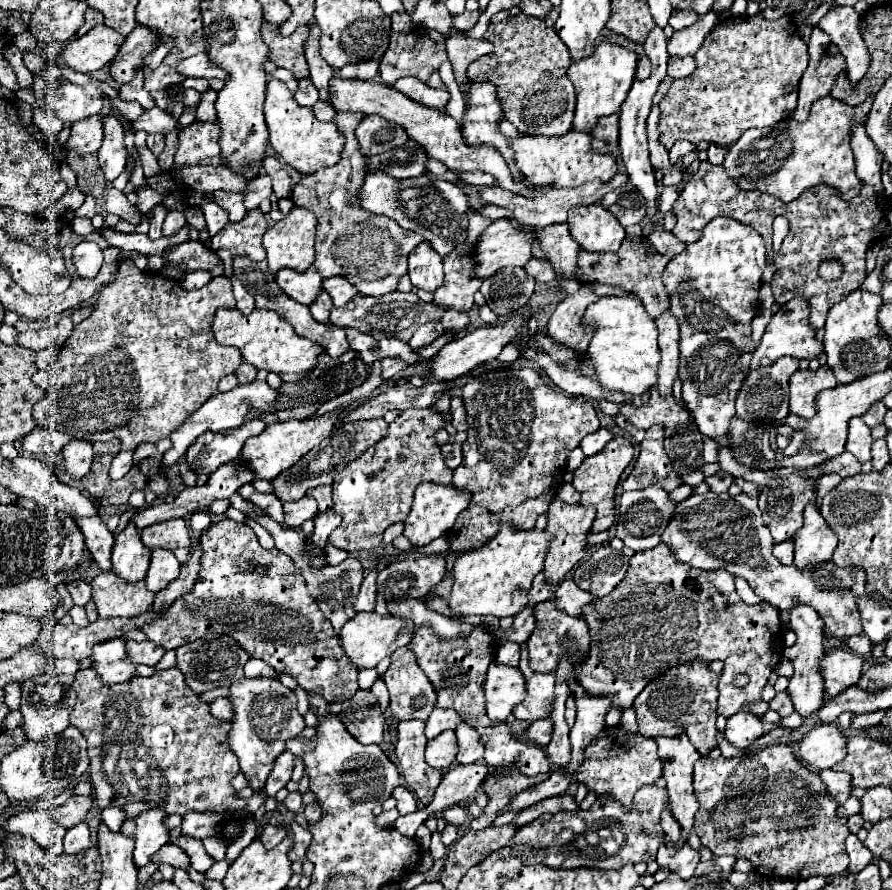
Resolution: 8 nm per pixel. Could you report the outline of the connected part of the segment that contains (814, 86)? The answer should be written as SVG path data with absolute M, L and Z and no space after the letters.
M815 26L811 32L811 40L807 42L809 46L809 66L799 82L799 100L797 108L789 112L789 118L797 122L805 122L811 110L811 104L823 96L829 94L835 76L845 70L845 60L843 56L829 58L825 54L825 48L831 44L829 36Z

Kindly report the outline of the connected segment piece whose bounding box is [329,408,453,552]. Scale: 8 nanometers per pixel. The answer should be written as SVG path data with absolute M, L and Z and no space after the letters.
M411 408L407 412L401 412L389 424L387 436L383 440L379 440L377 446L363 452L363 456L359 460L353 460L351 464L347 464L347 468L343 468L343 472L339 472L335 476L335 480L333 480L333 512L343 518L341 524L333 530L333 536L329 538L329 542L335 548L347 550L347 552L377 548L381 544L385 528L395 524L395 522L403 522L407 518L407 512L409 512L411 500L413 500L413 492L419 484L423 484L423 482L451 484L453 474L445 466L441 450L439 450L439 446L435 444L435 438L433 438L435 430L443 428L449 420L451 420L451 416L439 416L431 408L423 408L423 410Z

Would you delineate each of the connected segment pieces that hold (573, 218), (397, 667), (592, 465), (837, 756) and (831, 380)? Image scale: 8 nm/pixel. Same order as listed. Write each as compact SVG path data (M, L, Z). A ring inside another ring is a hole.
M599 204L573 206L569 210L567 224L571 236L587 252L615 252L625 238L625 230L619 220Z
M407 646L397 648L395 654L391 654L391 666L383 674L383 680L389 688L389 712L395 722L401 722L401 720L423 720L425 722L429 718L429 714L433 712L437 704L437 690L427 680L425 672L419 668L413 650L409 650Z
M613 438L611 442L607 442L607 446L597 452L595 456L589 456L583 460L583 464L575 470L575 478L573 478L573 486L575 490L581 494L581 506L593 506L597 510L597 516L595 516L595 522L591 526L591 534L593 532L603 532L603 530L609 530L609 526L613 524L615 520L615 486L619 482L619 476L623 474L623 470L627 468L627 464L631 462L633 458L633 446L629 440L625 438Z
M837 724L815 726L799 742L801 760L809 766L815 766L815 770L831 768L843 760L845 754L845 734Z
M819 366L817 370L797 370L789 380L789 410L797 416L811 418L815 414L813 400L819 390L835 386L837 380L829 366Z

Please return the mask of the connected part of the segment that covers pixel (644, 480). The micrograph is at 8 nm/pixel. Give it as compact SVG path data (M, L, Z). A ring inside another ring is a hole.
M651 426L645 432L645 438L639 444L639 448L641 450L639 450L637 462L631 474L627 476L627 480L623 480L621 484L623 490L643 490L657 484L663 490L671 492L681 484L663 448L663 426Z

